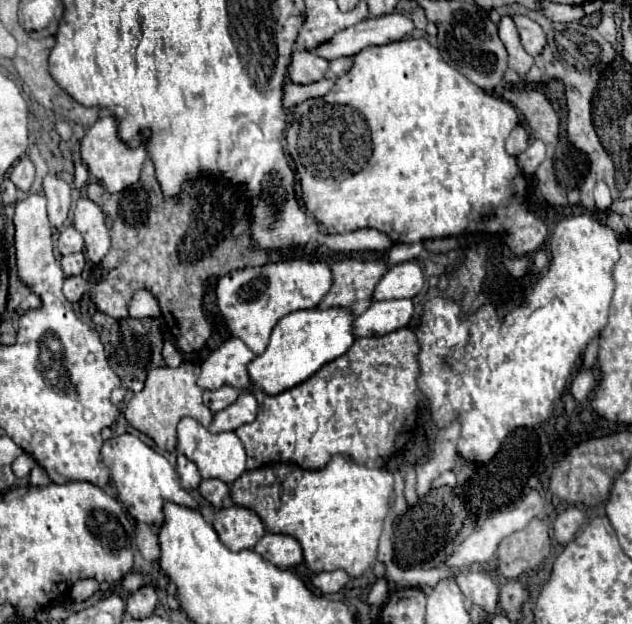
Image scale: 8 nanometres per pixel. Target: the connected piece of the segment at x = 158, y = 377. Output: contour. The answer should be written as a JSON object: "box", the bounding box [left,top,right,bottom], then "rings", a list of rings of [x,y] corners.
{"box":[127,362,213,452],"rings":[[[183,362],[179,368],[155,368],[147,374],[145,388],[131,398],[127,404],[127,420],[133,428],[139,432],[147,434],[161,452],[173,452],[177,448],[177,424],[181,418],[191,416],[205,428],[209,428],[213,414],[211,410],[203,404],[203,390],[197,386],[197,376],[199,376],[199,366],[191,362]]]}

